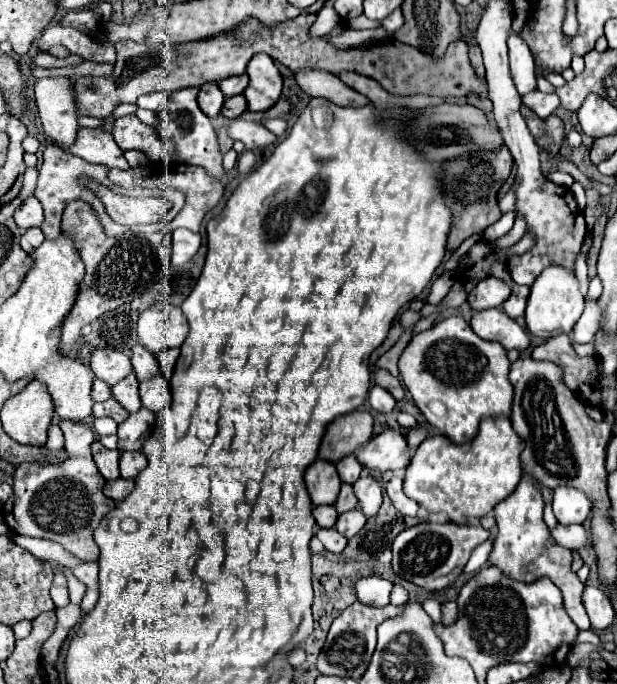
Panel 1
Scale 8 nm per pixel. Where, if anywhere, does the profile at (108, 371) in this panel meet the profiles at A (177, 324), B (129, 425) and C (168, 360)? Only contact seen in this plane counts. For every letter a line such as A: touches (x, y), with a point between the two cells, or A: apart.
A: apart
B: apart
C: apart

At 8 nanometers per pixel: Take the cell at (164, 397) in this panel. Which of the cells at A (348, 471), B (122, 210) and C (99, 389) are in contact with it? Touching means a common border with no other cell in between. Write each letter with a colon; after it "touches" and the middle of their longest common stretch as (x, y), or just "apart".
A: apart
B: apart
C: apart

